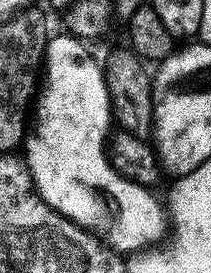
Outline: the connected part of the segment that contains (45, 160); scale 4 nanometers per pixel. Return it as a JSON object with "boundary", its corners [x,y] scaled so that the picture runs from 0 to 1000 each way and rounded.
{"boundary":[[[299,117],[265,139],[242,132],[218,147],[223,256],[213,242],[213,282],[194,300],[204,348],[185,359],[185,381],[175,359],[156,396],[171,425],[185,425],[171,440],[161,429],[156,487],[128,527],[166,692],[218,729],[313,736],[336,729],[355,685],[393,685],[398,703],[336,755],[365,791],[427,802],[431,813],[441,806],[517,842],[583,842],[578,886],[630,923],[659,923],[678,894],[768,835],[773,813],[782,828],[782,755],[716,714],[730,707],[701,685],[654,681],[640,663],[573,659],[564,641],[517,656],[502,747],[479,747],[469,722],[412,700],[455,685],[450,637],[479,626],[479,447],[507,447],[507,418],[479,407],[526,392],[526,355],[507,333],[493,245],[474,231],[464,242],[393,168],[408,165],[379,143]]]}

